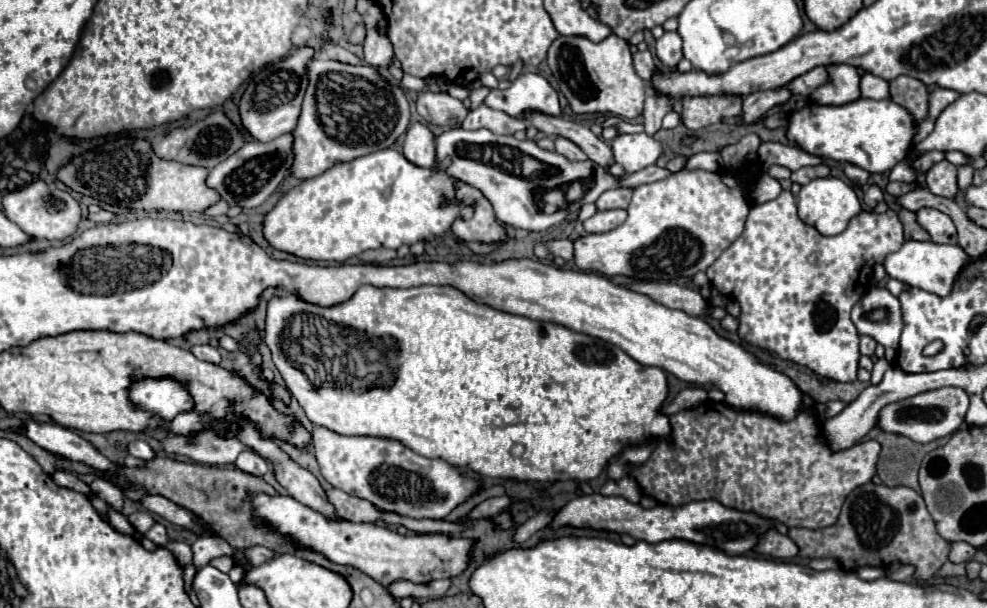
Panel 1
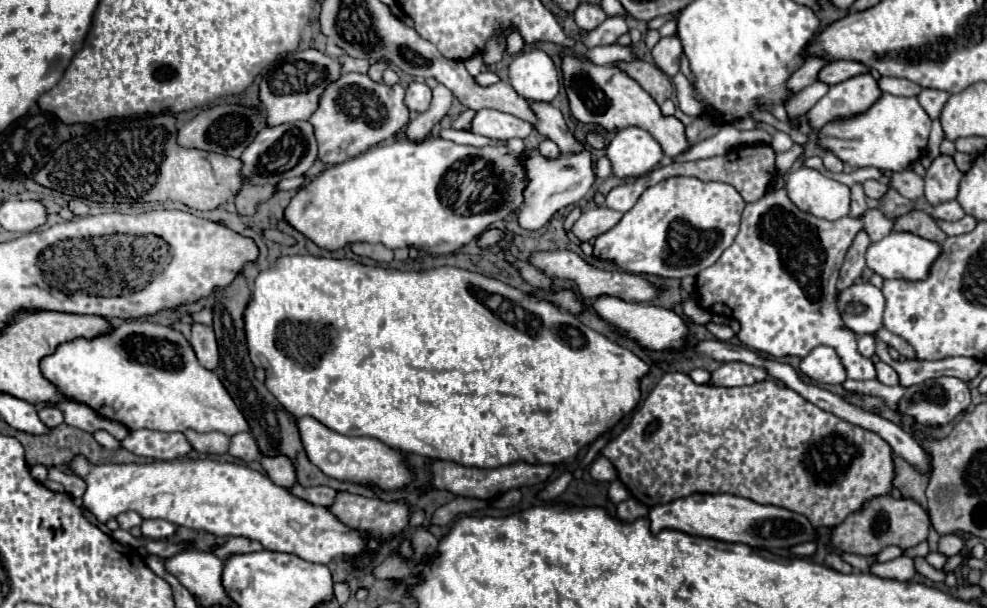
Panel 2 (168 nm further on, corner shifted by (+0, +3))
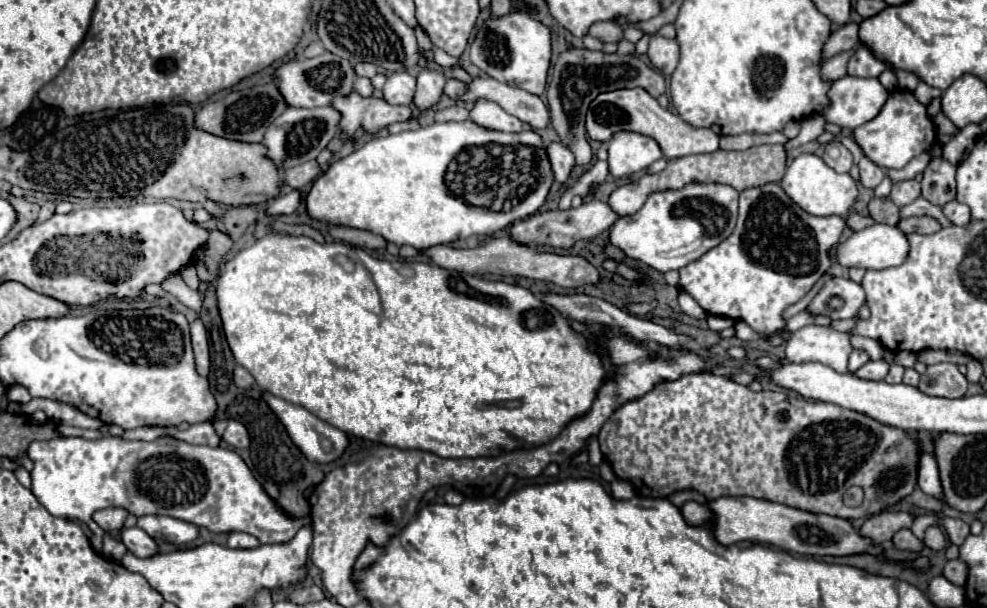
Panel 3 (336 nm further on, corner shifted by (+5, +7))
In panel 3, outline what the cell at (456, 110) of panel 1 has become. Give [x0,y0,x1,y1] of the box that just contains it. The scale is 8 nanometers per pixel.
[382,71,416,105]

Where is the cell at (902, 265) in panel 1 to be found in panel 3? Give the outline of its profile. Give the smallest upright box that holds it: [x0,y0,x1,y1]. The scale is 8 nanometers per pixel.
[838,223,910,269]

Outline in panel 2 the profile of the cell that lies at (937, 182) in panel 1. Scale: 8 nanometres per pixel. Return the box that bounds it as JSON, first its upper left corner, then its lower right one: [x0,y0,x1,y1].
[925,155,963,205]

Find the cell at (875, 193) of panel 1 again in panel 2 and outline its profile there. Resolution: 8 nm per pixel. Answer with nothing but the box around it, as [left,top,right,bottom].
[863,179,887,199]

